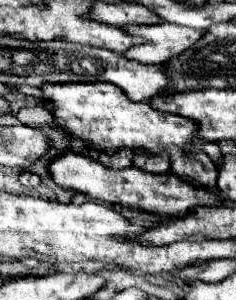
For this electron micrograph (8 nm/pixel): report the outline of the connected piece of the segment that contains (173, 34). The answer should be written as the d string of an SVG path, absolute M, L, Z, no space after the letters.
M152 24L152 26L126 26L124 28L132 36L142 36L148 42L142 46L134 46L122 56L130 60L138 60L142 64L164 64L174 56L180 56L184 50L188 50L200 36L204 36L204 30L194 30L180 24Z

